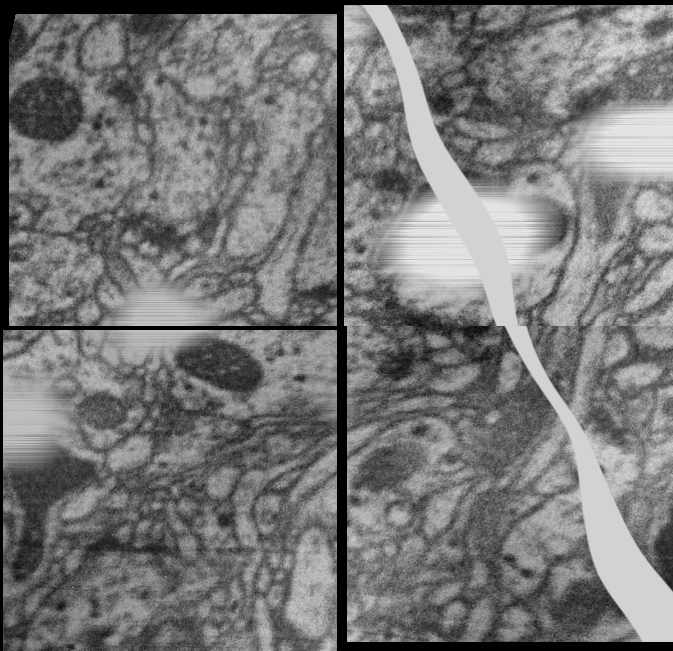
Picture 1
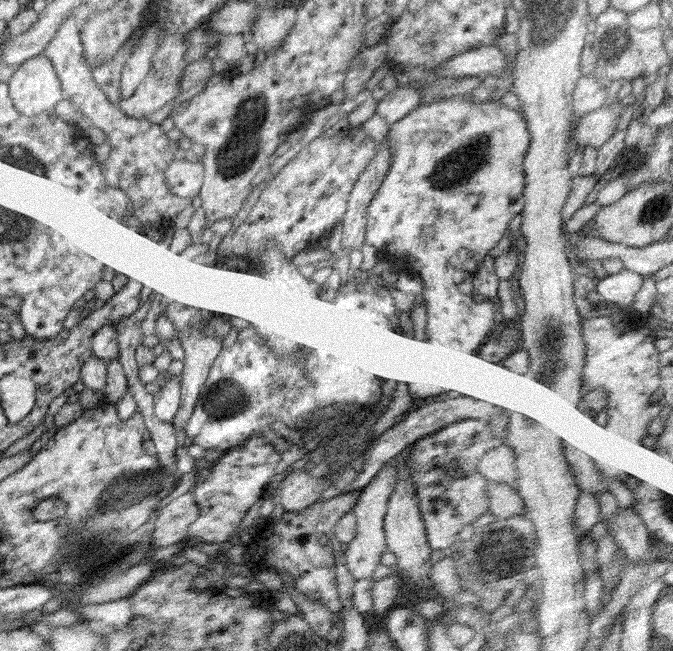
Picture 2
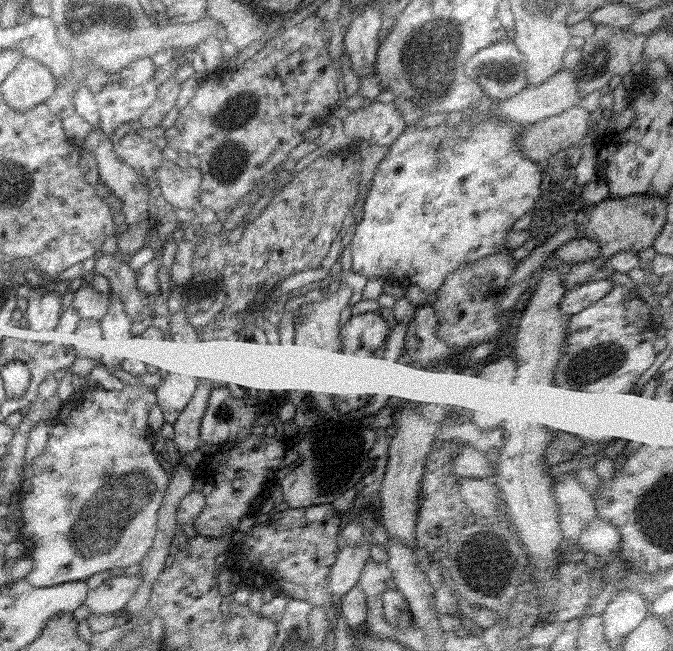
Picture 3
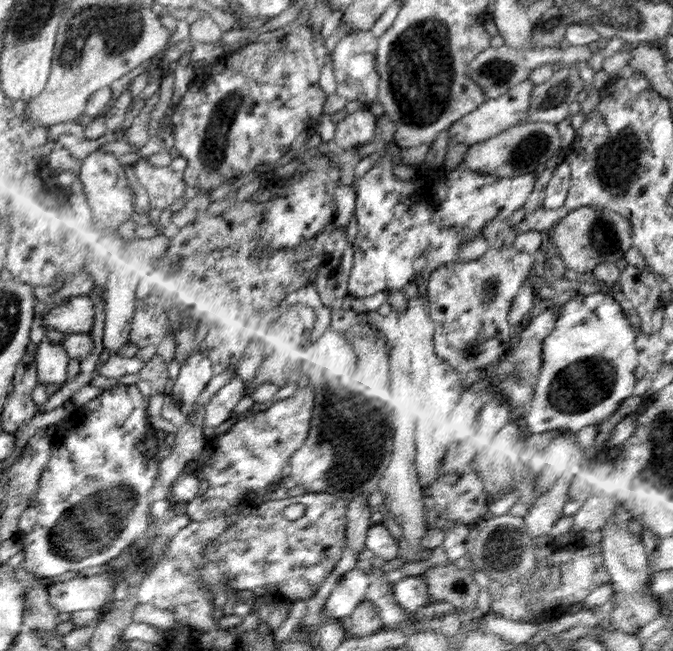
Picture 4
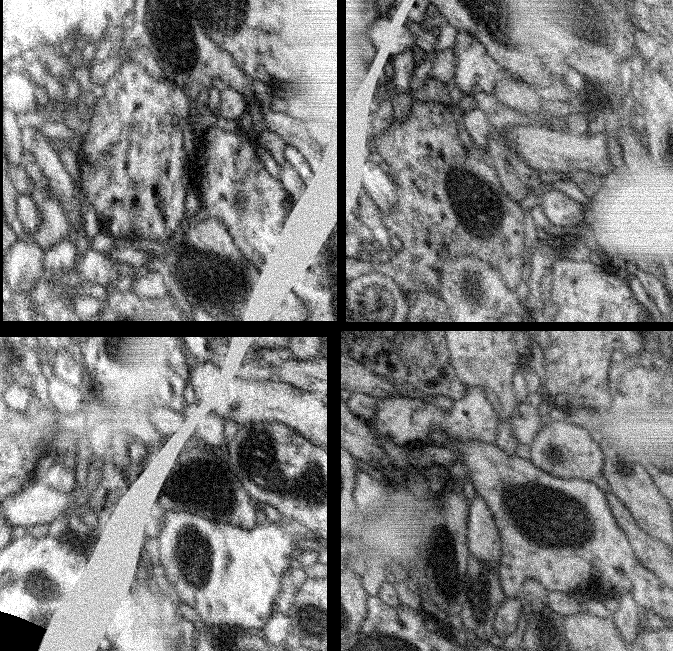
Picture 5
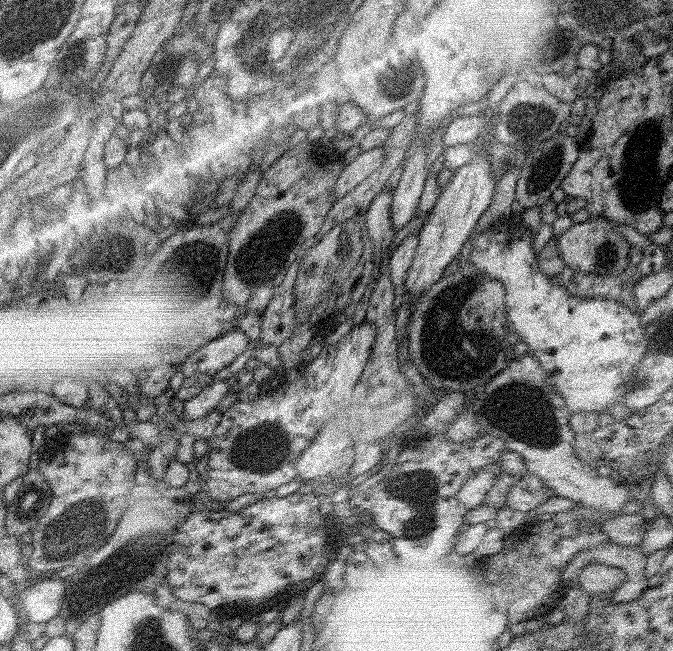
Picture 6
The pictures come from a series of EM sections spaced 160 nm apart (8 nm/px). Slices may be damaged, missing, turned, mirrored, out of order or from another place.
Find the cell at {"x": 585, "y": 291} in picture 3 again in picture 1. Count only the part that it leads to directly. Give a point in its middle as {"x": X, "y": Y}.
{"x": 638, "y": 373}

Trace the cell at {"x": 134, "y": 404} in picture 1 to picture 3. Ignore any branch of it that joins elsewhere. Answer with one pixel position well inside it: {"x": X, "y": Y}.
{"x": 99, "y": 497}

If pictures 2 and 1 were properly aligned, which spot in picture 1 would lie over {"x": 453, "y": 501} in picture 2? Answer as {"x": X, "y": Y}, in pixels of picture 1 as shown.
{"x": 377, "y": 510}

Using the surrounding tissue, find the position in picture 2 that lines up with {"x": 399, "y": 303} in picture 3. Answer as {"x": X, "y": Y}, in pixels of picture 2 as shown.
{"x": 407, "y": 285}

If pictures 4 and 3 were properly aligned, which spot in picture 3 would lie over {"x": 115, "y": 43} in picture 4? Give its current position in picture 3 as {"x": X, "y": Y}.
{"x": 119, "y": 39}

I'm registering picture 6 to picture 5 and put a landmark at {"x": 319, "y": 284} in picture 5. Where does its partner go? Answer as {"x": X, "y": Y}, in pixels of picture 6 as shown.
{"x": 304, "y": 388}

